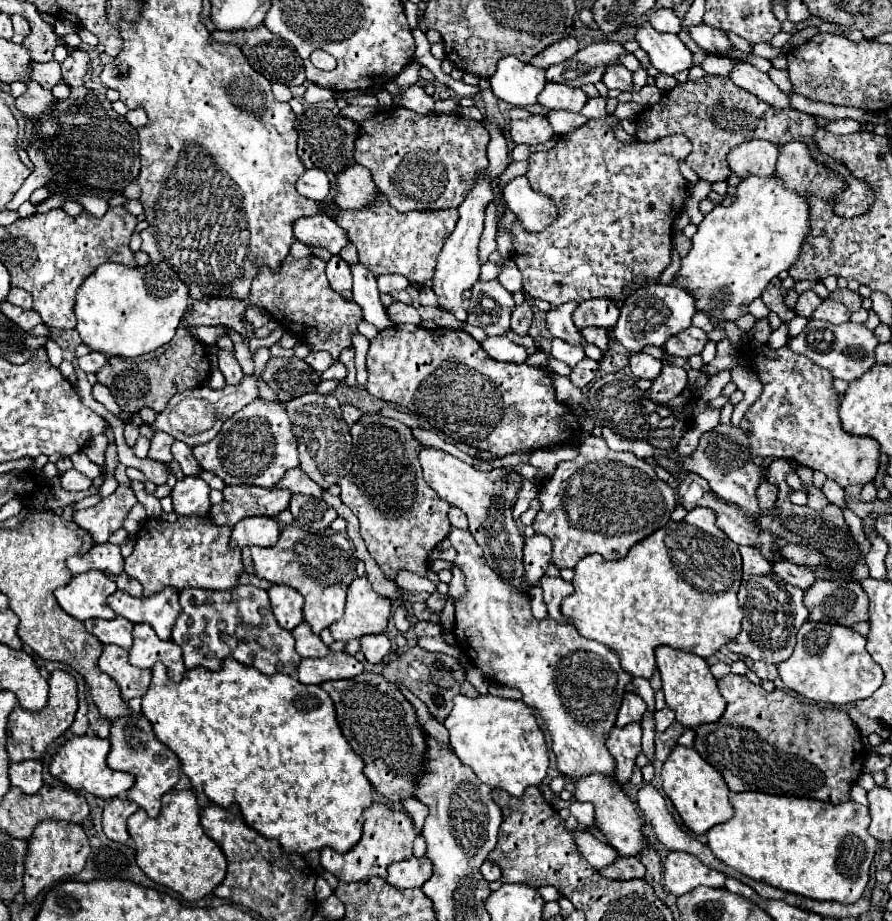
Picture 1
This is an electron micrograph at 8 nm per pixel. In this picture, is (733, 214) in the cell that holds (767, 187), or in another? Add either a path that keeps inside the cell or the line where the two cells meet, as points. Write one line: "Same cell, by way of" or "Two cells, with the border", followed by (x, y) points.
Same cell, by way of (750, 204)

